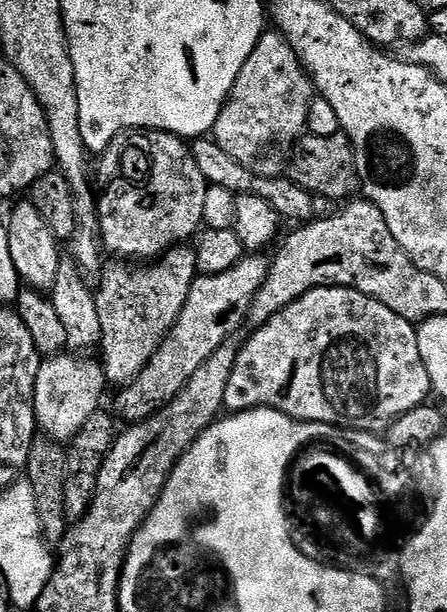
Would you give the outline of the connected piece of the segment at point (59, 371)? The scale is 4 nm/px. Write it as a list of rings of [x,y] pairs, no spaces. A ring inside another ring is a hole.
[[[63,352],[47,357],[43,361],[40,372],[36,376],[36,388],[34,389],[34,421],[37,429],[47,438],[53,438],[59,444],[73,443],[75,436],[88,424],[88,420],[99,413],[98,401],[102,393],[108,390],[106,373],[102,371],[101,361],[74,362],[75,355],[70,352]]]

